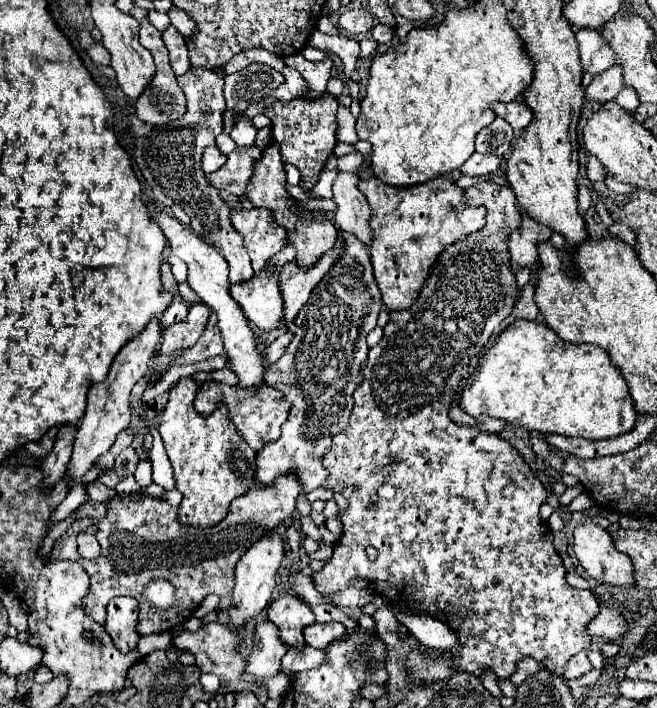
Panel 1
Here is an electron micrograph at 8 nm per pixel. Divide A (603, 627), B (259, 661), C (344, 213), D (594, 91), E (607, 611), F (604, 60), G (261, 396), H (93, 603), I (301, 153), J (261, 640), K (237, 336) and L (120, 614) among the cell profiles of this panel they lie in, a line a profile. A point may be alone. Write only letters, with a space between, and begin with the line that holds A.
A E
B J
C
D
F
G
H
I
K
L

